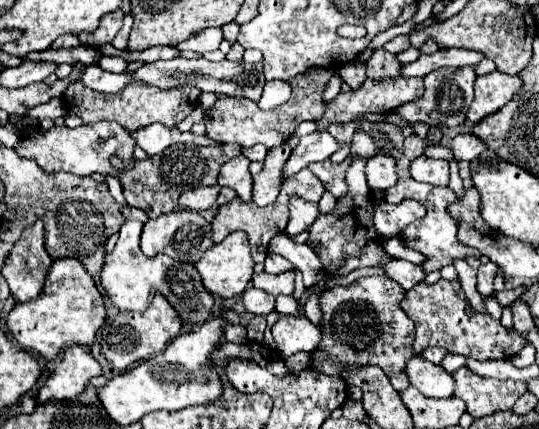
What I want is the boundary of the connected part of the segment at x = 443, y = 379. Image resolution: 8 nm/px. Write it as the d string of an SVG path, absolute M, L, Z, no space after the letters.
M414 356L406 362L406 374L414 388L418 388L428 398L448 398L454 392L452 376L420 356Z

